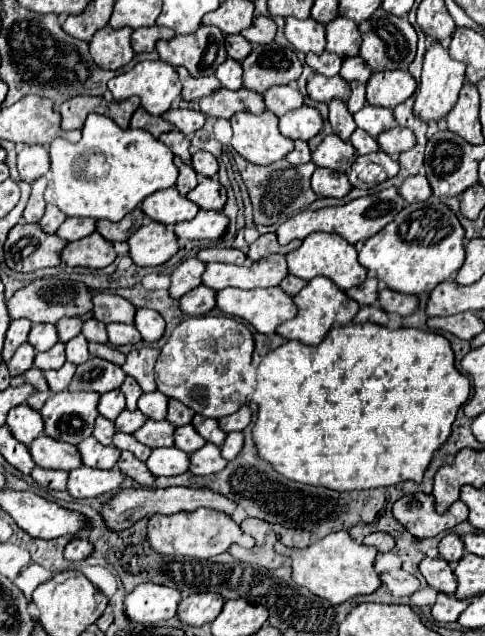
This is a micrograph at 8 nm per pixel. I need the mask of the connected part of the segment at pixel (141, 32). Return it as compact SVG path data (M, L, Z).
M152 25L152 27L140 27L132 33L132 49L136 53L144 53L144 51L154 51L154 45L156 41L160 39L172 39L176 33L168 27L158 27L158 25Z

